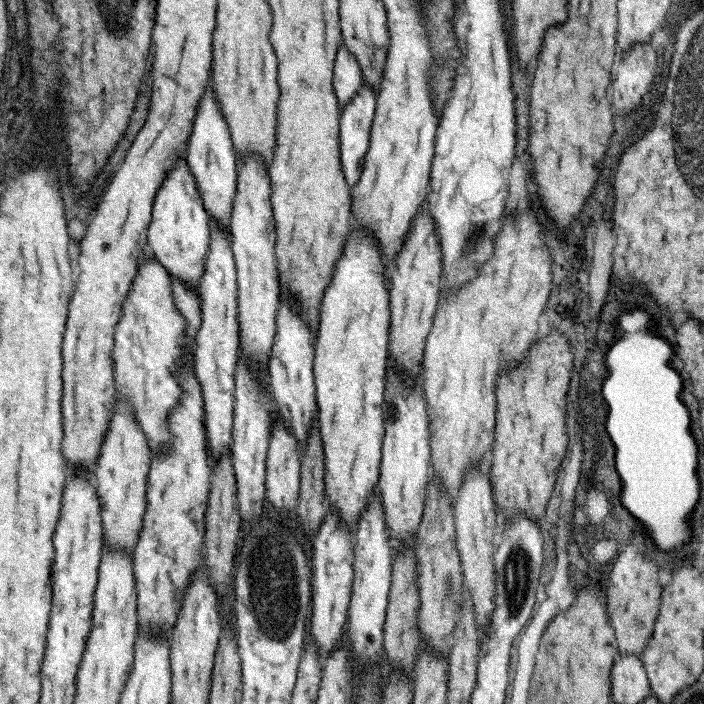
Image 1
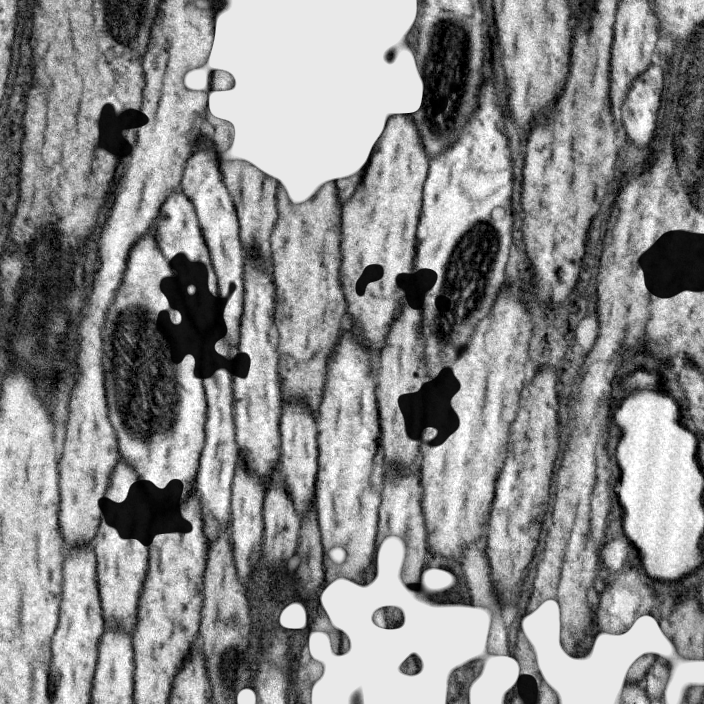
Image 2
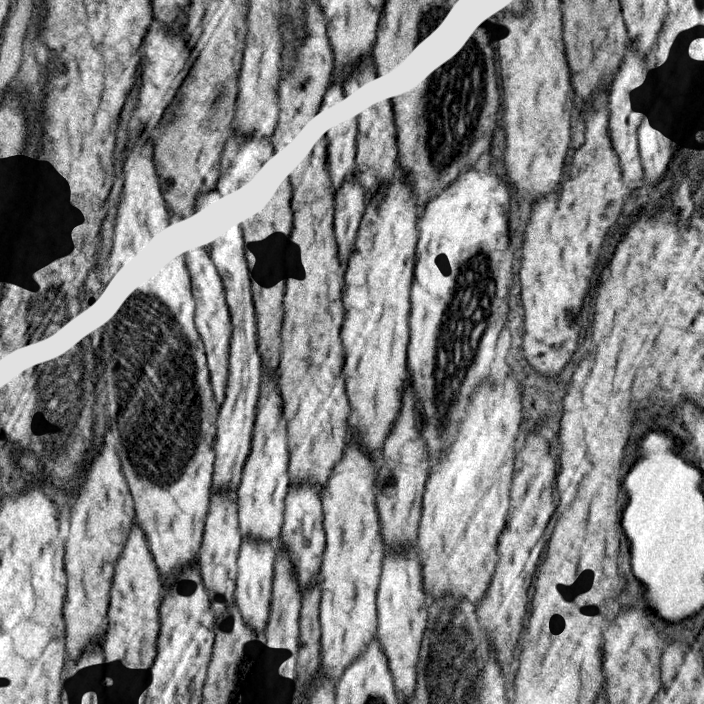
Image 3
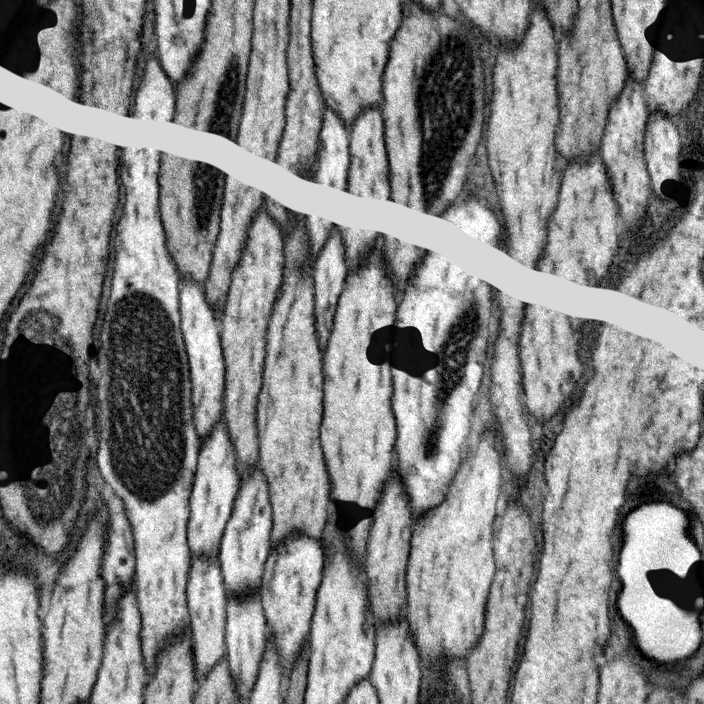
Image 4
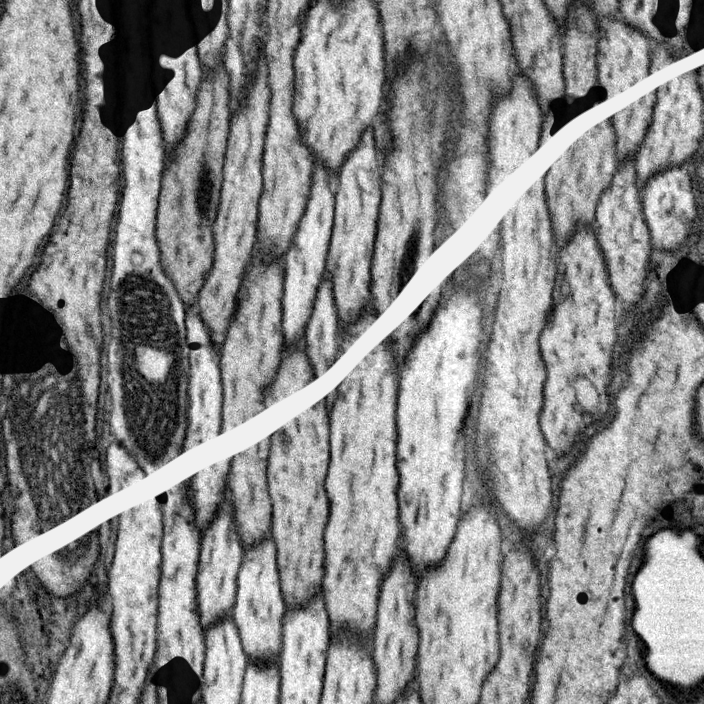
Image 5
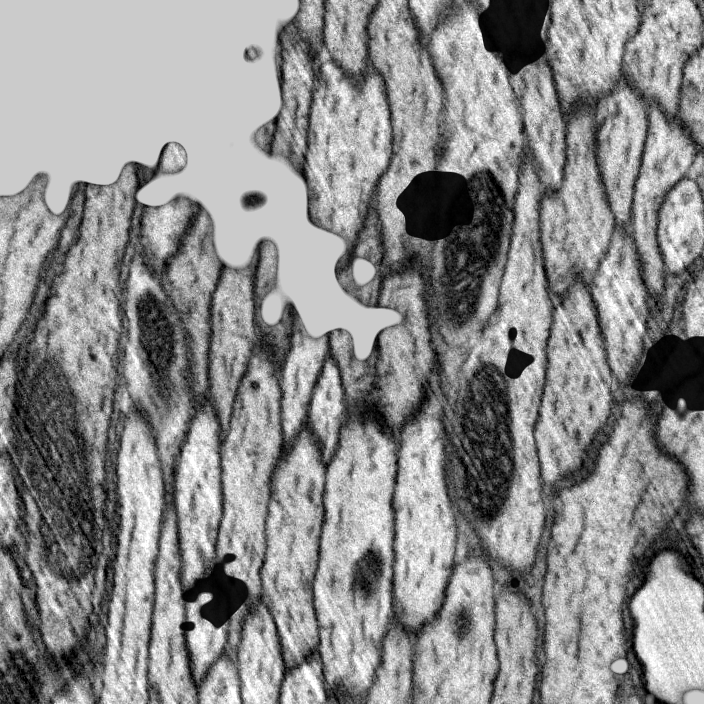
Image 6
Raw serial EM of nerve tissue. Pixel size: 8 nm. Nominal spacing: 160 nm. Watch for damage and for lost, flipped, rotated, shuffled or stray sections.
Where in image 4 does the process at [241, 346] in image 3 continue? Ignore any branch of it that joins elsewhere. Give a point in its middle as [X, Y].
[214, 489]

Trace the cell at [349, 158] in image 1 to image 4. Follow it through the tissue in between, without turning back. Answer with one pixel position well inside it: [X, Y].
[329, 270]

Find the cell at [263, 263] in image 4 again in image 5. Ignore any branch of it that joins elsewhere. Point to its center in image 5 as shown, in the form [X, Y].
[250, 356]

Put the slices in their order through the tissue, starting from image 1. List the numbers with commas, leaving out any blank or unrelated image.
1, 2, 3, 4, 5, 6

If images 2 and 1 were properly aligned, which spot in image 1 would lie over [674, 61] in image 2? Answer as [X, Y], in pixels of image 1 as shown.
[674, 61]

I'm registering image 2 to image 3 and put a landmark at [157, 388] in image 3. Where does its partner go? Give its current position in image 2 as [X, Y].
[149, 377]

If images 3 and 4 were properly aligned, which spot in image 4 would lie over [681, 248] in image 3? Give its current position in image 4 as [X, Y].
[682, 232]

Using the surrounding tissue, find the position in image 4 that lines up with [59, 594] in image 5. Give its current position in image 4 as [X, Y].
[44, 607]

